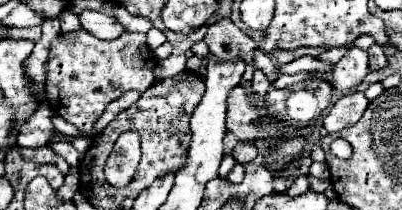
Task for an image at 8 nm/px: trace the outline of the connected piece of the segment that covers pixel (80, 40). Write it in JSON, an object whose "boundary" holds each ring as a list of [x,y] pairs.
{"boundary":[[[80,29],[76,33],[62,33],[50,45],[50,59],[46,65],[46,83],[44,83],[46,97],[48,97],[52,111],[56,111],[56,115],[60,115],[68,123],[80,127],[80,131],[90,131],[110,101],[118,99],[120,95],[124,95],[130,89],[136,89],[140,93],[146,91],[156,81],[156,77],[154,77],[156,65],[158,65],[158,59],[154,63],[154,55],[146,45],[144,33],[126,31],[120,39],[114,39],[114,41],[96,39],[94,35],[86,33],[84,29]]]}

